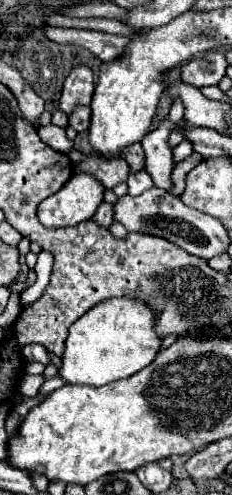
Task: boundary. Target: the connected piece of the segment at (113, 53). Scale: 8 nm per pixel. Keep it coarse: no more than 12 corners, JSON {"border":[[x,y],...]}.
{"border":[[51,28],[45,38],[77,44],[107,62],[123,54],[129,38],[93,30]]}

